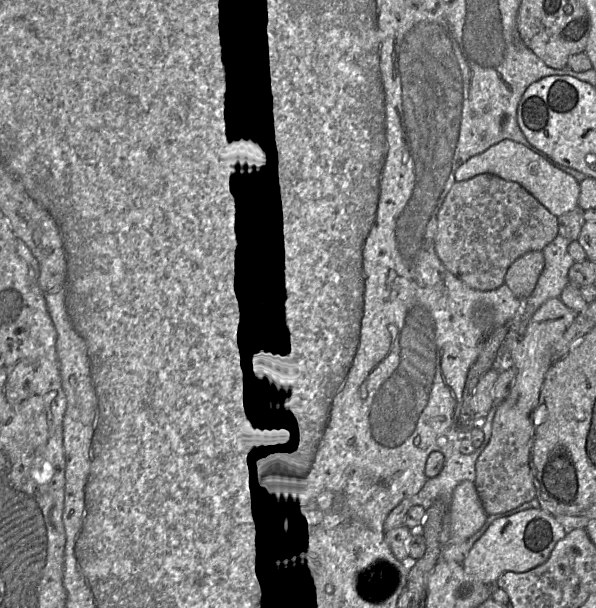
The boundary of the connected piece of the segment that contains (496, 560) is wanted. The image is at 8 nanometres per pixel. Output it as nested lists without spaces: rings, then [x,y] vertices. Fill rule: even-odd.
[[[540,508],[522,510],[495,519],[485,533],[474,543],[462,565],[468,574],[488,586],[496,587],[496,582],[503,573],[526,572],[546,562],[557,542],[563,539],[566,534],[566,529],[556,520],[555,516],[546,511]]]

